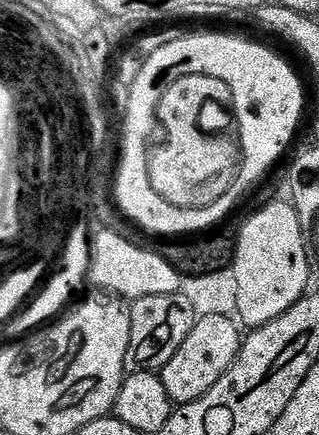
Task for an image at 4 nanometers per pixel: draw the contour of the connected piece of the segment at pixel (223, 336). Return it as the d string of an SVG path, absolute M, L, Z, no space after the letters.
M220 313L197 316L190 335L186 335L182 347L178 347L178 351L174 351L174 359L170 359L170 363L166 363L166 367L161 369L158 374L166 387L166 395L170 395L173 406L179 407L206 395L206 391L210 391L210 387L214 387L214 383L218 383L218 379L222 379L222 375L226 375L226 371L230 371L230 367L236 362L236 356L240 354L241 344L241 326L231 316Z

